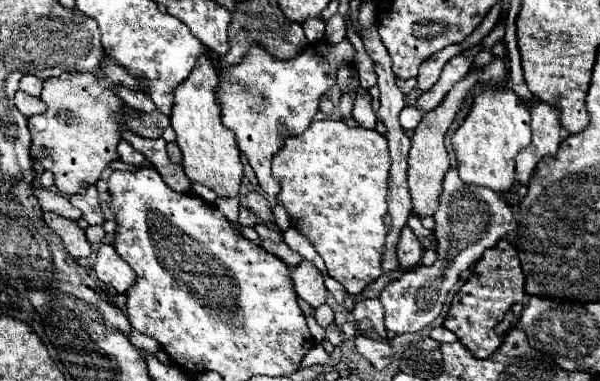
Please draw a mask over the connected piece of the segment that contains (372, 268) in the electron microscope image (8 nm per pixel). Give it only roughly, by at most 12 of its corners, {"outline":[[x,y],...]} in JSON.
{"outline":[[321,120],[275,196],[349,294],[383,270],[389,146]]}

